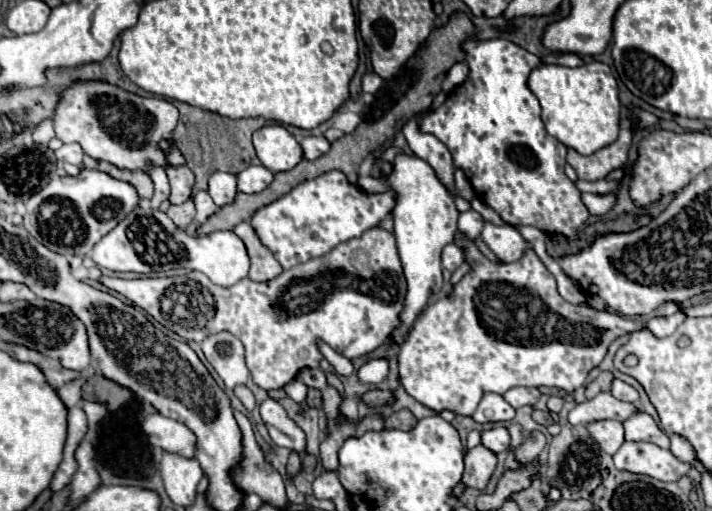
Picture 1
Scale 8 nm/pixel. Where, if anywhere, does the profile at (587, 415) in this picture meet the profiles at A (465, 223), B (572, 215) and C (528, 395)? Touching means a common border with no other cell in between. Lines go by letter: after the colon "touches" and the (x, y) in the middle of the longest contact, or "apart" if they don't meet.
A: apart
B: apart
C: apart

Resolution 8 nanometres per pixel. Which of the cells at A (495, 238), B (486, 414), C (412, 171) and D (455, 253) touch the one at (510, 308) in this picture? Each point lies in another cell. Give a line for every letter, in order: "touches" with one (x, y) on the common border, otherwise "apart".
A: touches (516, 260)
B: touches (482, 397)
C: touches (412, 325)
D: touches (460, 250)

